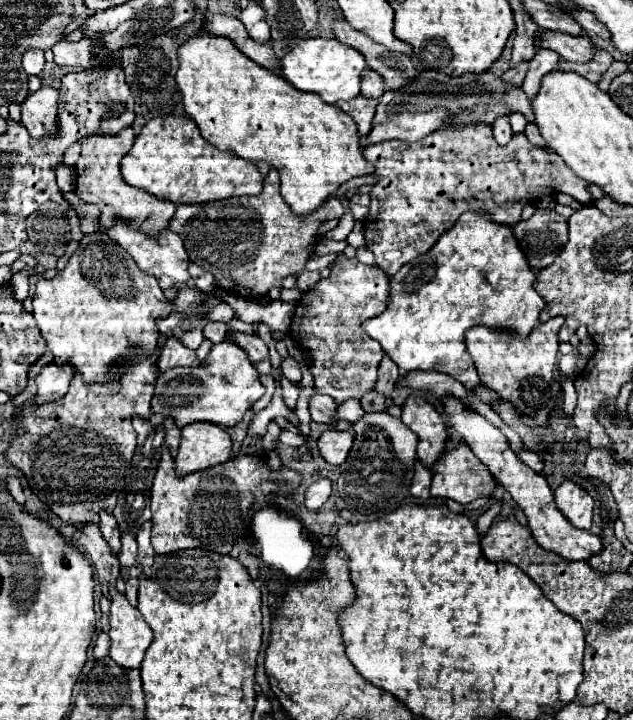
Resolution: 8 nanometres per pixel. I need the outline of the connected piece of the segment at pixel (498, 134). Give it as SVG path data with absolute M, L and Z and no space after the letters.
M506 117L496 121L496 127L492 127L492 129L494 129L494 139L498 145L506 145L512 139L512 129L510 129L510 123Z

